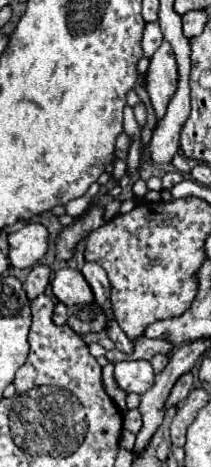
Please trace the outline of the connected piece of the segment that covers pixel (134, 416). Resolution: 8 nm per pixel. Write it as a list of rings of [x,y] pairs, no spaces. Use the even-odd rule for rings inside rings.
[[[132,409],[124,415],[124,429],[132,431],[136,435],[140,431],[140,425],[142,425],[142,421],[140,421],[140,411],[138,409]]]

